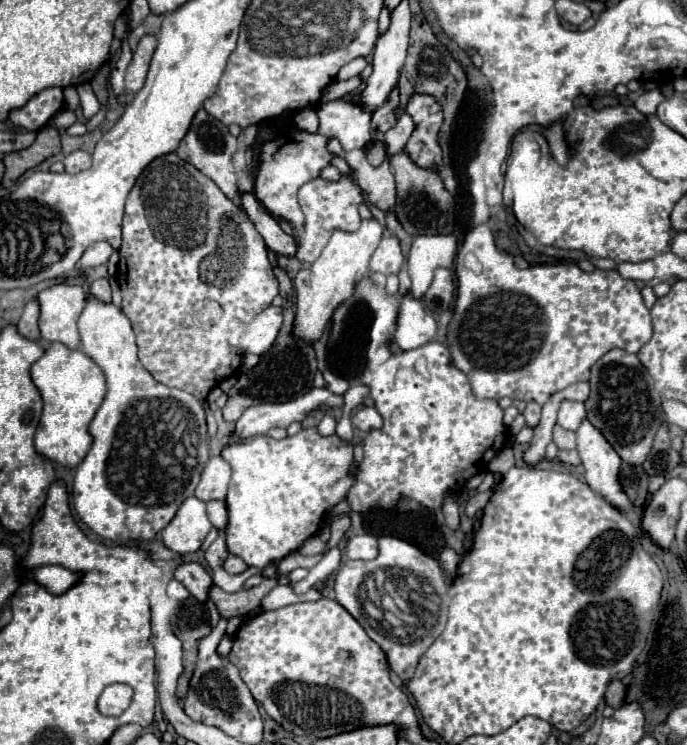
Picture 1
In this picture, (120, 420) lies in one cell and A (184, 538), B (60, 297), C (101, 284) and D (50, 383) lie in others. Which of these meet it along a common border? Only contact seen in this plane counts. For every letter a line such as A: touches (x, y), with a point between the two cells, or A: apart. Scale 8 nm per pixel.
A: touches (175, 512)
B: touches (77, 322)
C: touches (98, 299)
D: touches (98, 407)

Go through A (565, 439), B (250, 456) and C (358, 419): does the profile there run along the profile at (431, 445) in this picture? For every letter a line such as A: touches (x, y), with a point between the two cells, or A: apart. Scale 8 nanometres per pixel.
A: apart
B: touches (351, 486)
C: touches (381, 419)

